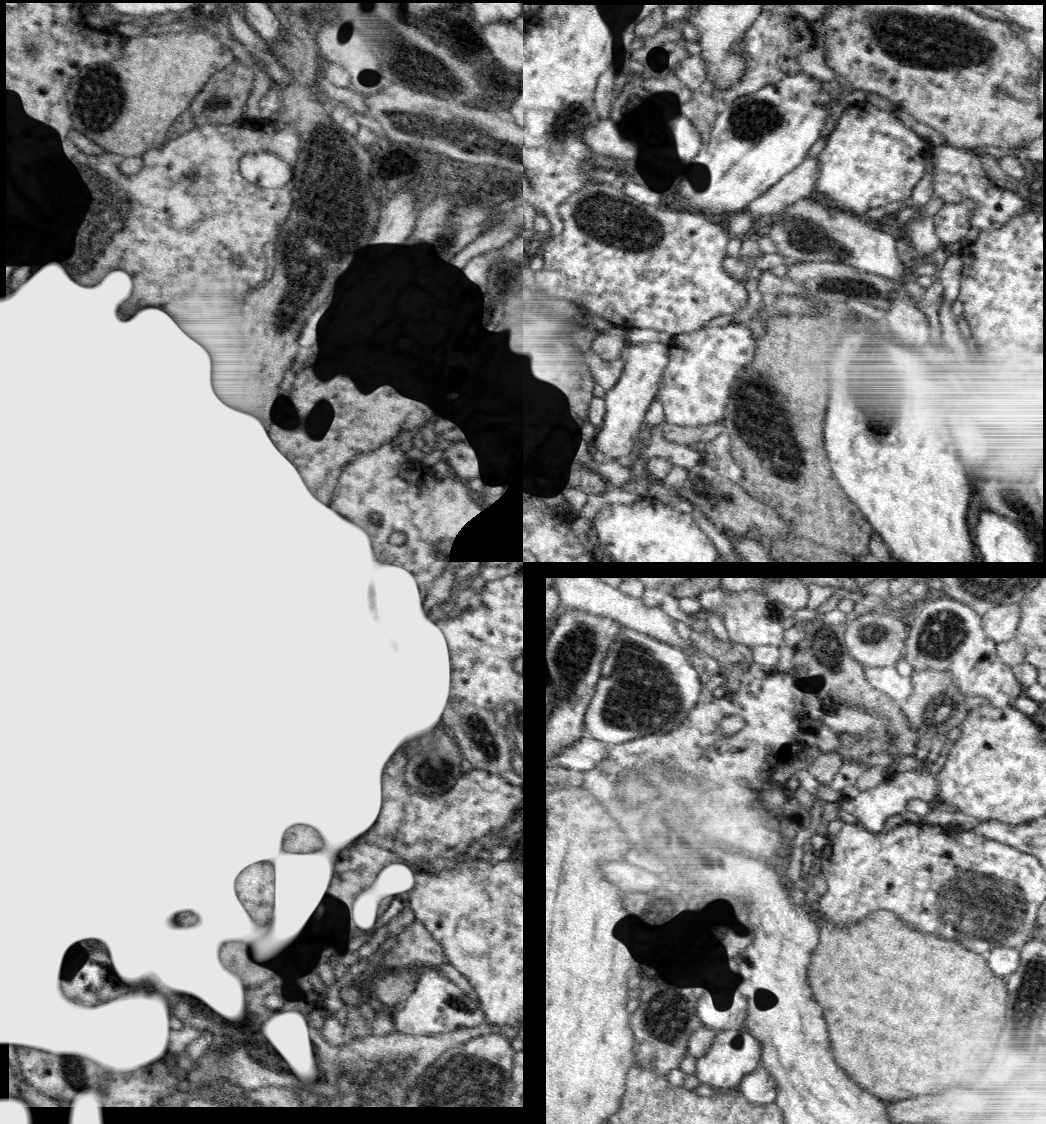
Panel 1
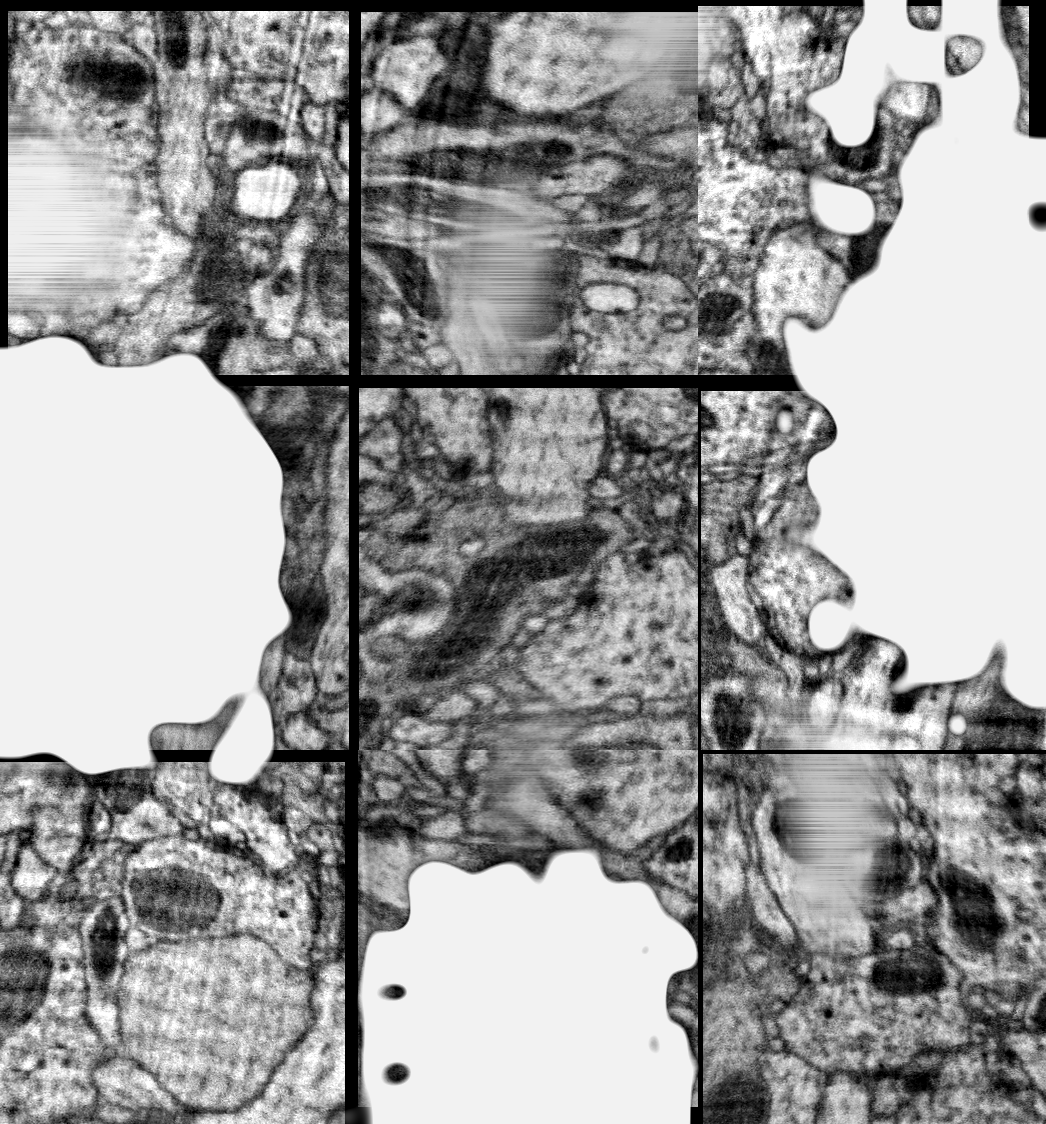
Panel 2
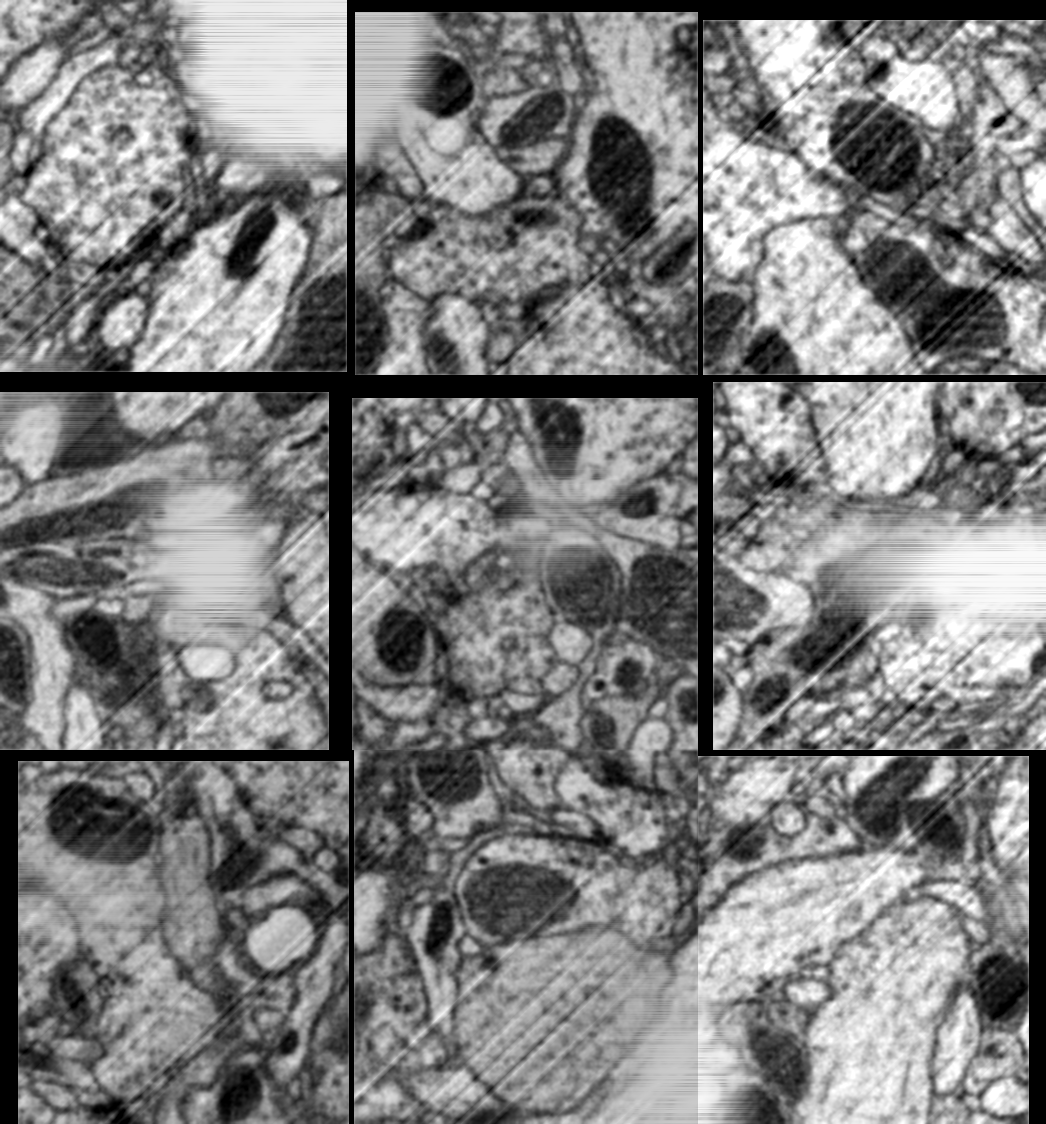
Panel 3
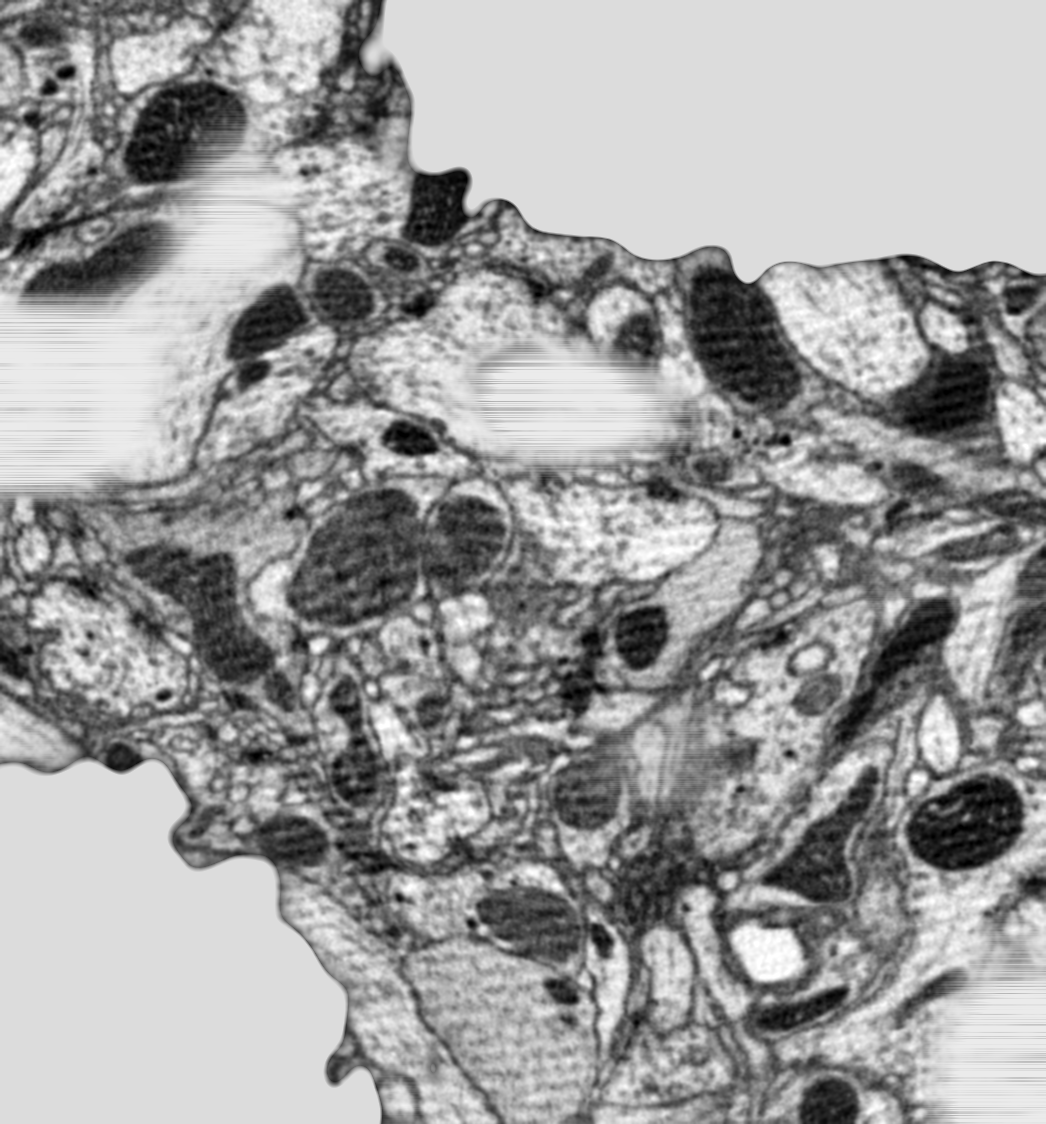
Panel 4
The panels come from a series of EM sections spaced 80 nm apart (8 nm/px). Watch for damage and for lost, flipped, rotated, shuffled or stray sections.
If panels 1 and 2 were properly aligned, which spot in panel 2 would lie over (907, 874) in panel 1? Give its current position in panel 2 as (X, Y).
(240, 899)

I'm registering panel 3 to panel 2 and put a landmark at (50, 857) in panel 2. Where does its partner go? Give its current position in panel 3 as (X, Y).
(375, 861)

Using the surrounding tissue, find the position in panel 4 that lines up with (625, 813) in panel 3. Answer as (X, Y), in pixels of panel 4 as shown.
(426, 826)

